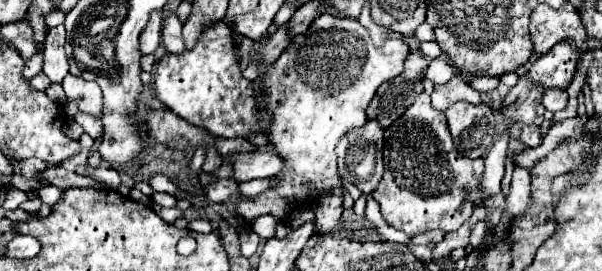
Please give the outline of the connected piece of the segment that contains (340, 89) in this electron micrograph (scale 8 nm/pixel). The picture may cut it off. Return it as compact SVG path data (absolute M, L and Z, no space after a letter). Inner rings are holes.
M332 17L332 25L322 27L322 21L312 23L308 33L300 33L292 39L292 43L284 49L278 61L268 67L262 75L262 87L268 89L266 109L272 115L270 137L274 143L274 153L286 159L284 173L278 173L278 185L252 197L252 199L238 199L236 213L248 221L260 215L274 215L276 219L286 219L296 207L314 201L318 195L324 193L340 193L340 177L336 171L336 143L340 137L366 123L366 107L370 105L376 89L396 77L402 71L402 63L410 53L410 47L402 39L388 39L384 45L374 47L370 33L366 27L360 25L358 19L350 17Z

